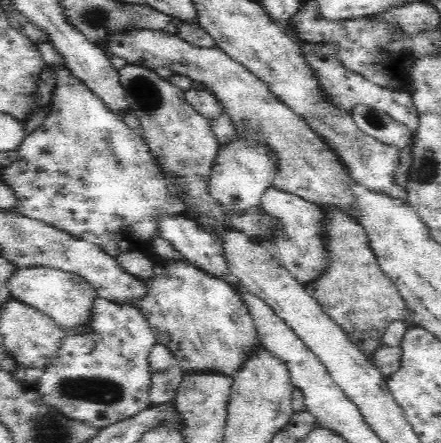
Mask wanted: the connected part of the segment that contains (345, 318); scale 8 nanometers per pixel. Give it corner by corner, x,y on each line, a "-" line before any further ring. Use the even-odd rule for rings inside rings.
337,213
325,214
328,214
327,221
329,221
329,224
327,224
327,227
329,227
329,233
332,234
332,240
330,241
330,252
332,252
331,270
323,278
307,284
305,289
307,294
321,305
323,313
340,326
348,341
359,349
360,354
370,364
373,364
375,352
384,344
382,340
387,328
395,323
404,324
407,327
415,327
414,312
408,308
405,299
401,296
397,285
391,280
391,277
383,272
377,260
377,254
372,248
370,234
367,233
367,229
363,225
347,219
345,215
337,215

